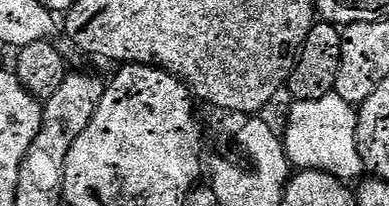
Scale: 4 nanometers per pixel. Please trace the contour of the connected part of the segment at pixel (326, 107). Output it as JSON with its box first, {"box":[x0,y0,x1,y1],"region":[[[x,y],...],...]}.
{"box":[283,92,366,180],"region":[[[336,92],[319,100],[294,101],[292,105],[285,130],[283,126],[290,167],[298,171],[318,170],[342,180],[360,179],[366,173],[366,168],[357,143],[357,110]]]}

